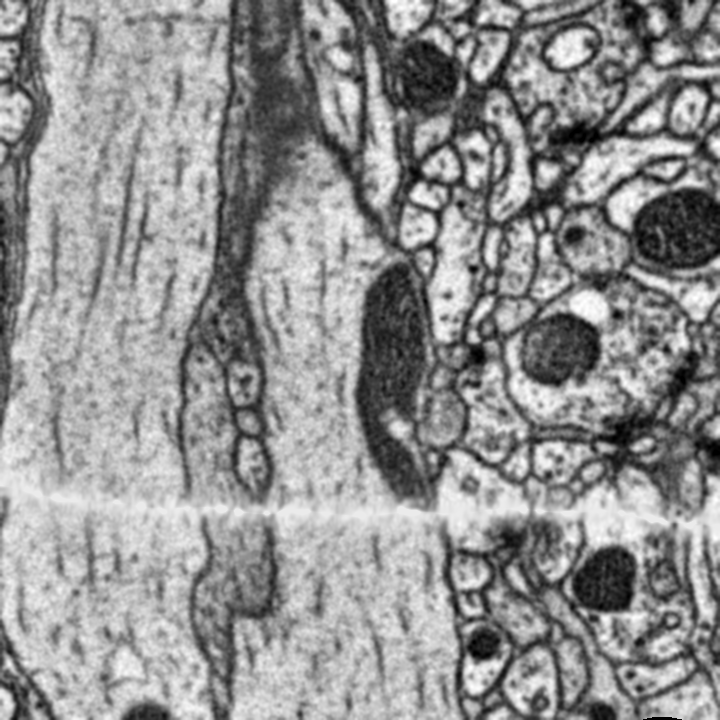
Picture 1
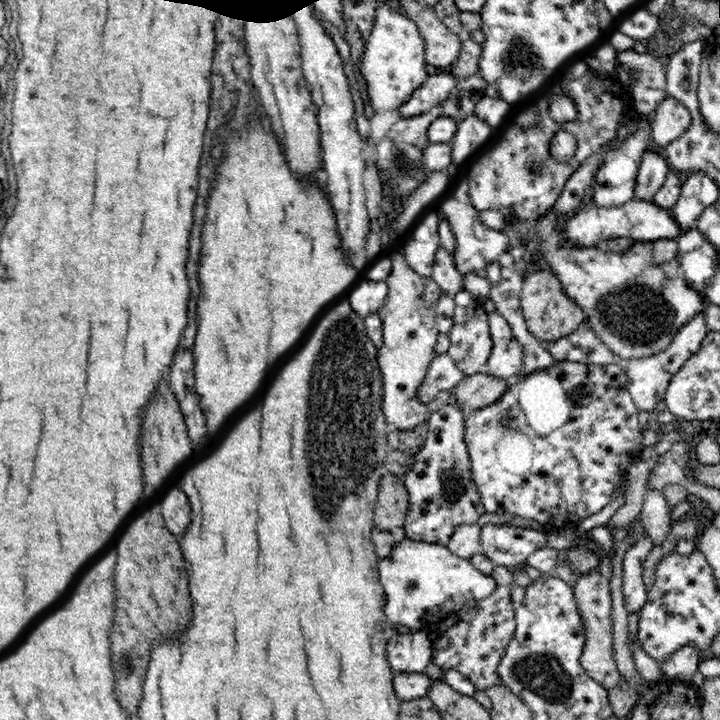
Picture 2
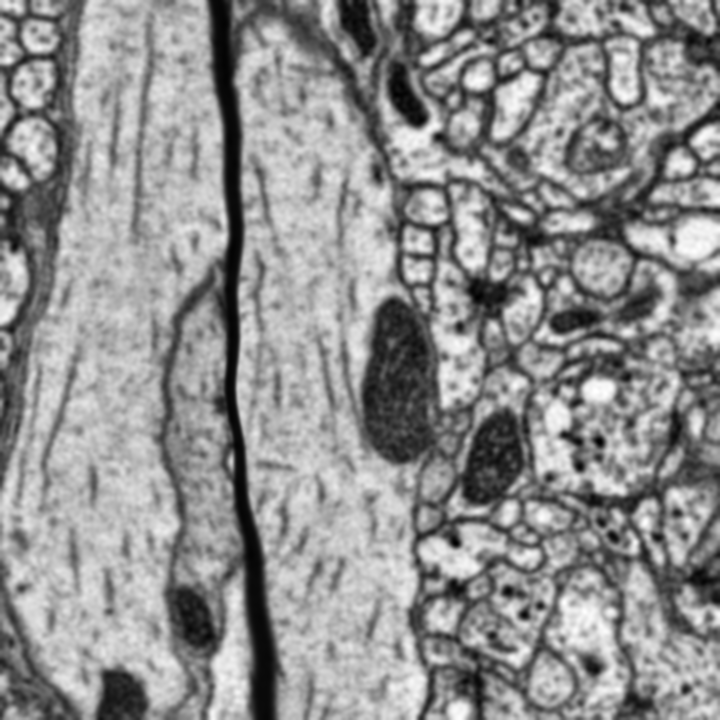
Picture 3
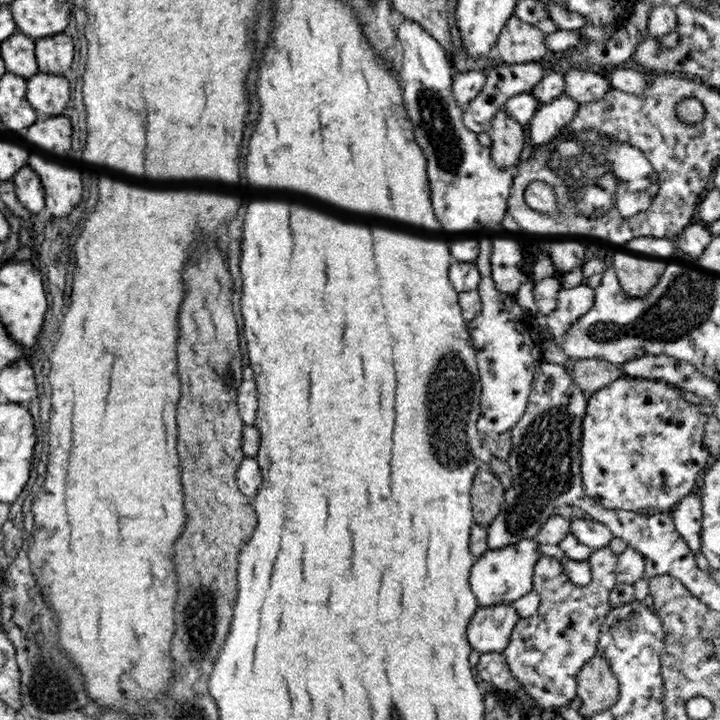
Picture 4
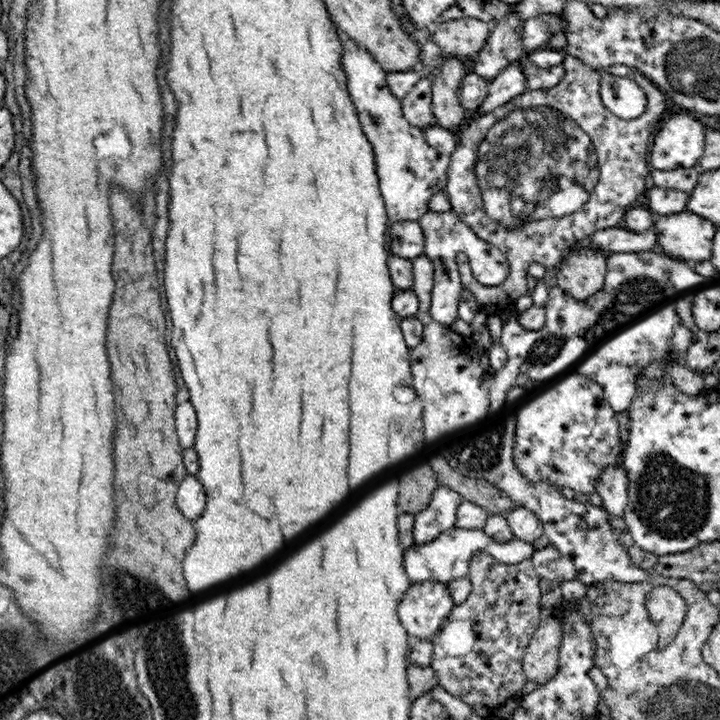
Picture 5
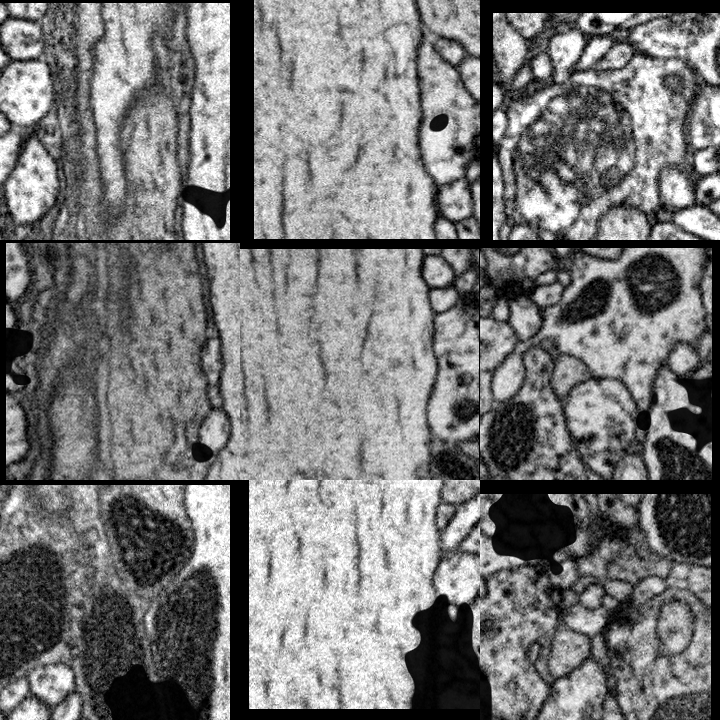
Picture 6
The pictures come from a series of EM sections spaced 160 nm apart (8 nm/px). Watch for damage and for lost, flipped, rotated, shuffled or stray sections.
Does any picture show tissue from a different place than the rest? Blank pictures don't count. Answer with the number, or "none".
none

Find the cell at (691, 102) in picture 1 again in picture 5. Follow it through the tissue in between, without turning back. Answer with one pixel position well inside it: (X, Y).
(680, 142)

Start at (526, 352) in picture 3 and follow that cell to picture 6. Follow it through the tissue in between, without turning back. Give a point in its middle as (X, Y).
(569, 371)

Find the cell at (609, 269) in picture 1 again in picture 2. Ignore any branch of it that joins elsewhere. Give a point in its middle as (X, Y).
(549, 315)

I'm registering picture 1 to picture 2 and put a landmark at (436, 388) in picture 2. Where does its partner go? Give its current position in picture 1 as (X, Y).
(489, 309)

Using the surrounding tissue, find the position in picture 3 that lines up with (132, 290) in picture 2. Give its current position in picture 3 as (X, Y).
(192, 237)

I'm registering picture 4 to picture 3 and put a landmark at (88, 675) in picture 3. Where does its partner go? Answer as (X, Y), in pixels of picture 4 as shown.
(110, 710)

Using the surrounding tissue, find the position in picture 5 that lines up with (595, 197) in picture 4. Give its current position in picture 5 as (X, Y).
(537, 187)

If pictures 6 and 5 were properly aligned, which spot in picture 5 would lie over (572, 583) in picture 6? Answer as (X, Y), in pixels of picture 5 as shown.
(553, 574)

